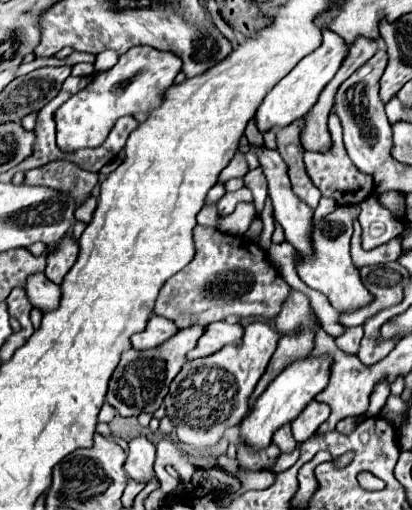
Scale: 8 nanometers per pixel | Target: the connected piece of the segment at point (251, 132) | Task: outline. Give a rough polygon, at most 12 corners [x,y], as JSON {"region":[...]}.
{"region":[[254,118],[248,122],[245,136],[249,144],[264,144],[257,129]]}

